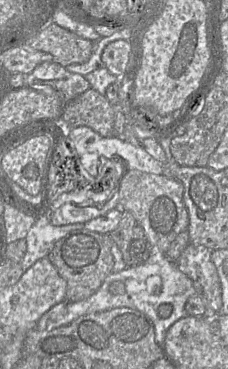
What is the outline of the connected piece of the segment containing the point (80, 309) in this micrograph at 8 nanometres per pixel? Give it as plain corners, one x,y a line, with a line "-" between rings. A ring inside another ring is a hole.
154,251
144,264
126,267
119,272
108,275
98,290
87,299
81,301
64,300
54,305
39,318
36,328
51,331
89,313
129,307
144,313
151,319
154,325
155,341
163,348
167,330
174,322
187,315
185,303
195,293
192,280
180,271
177,265
165,256
165,253
-
161,304
172,305
172,312
168,318
161,318
158,315
158,307

